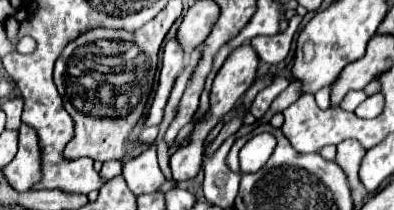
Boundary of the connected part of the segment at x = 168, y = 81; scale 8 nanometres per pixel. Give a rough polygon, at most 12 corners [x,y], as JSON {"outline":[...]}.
{"outline":[[169,40],[155,98],[145,126],[163,118],[175,76],[183,68],[183,48]]}

